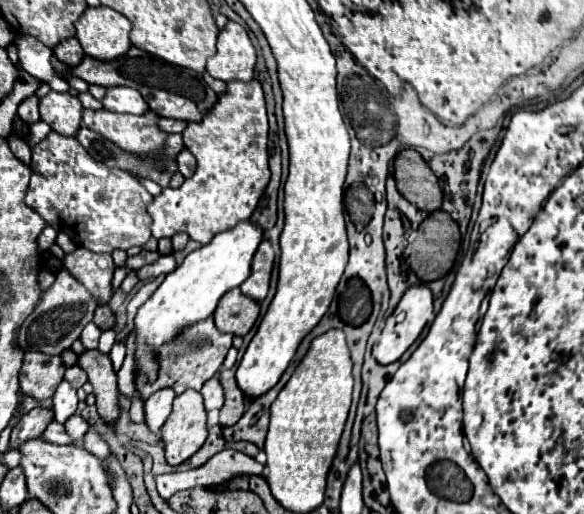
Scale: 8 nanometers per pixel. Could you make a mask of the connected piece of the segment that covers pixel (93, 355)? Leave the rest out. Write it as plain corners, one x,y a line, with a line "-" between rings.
86,349
78,357
78,365
86,371
88,381
94,385
96,409
106,423
118,419
118,377
108,355
98,349

